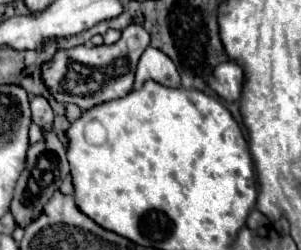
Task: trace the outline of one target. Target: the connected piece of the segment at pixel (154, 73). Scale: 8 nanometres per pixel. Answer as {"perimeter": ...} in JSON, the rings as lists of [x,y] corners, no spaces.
{"perimeter":[[[149,46],[139,60],[137,74],[135,74],[135,90],[141,88],[147,80],[155,80],[169,88],[179,88],[179,84],[181,84],[181,76],[177,72],[173,60],[153,46]]]}

